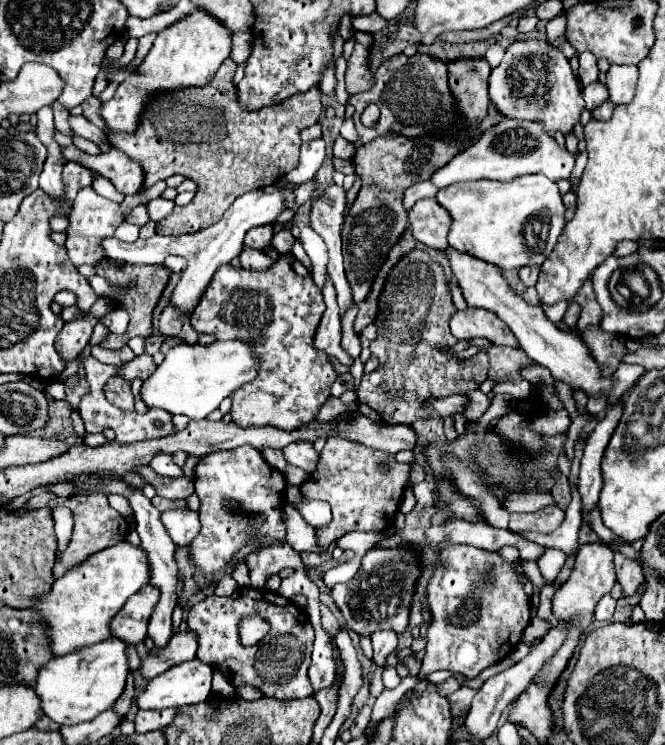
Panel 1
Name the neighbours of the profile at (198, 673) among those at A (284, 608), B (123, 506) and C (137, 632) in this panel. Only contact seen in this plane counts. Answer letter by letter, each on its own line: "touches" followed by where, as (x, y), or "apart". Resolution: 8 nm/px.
A: touches (203, 661)
B: apart
C: apart

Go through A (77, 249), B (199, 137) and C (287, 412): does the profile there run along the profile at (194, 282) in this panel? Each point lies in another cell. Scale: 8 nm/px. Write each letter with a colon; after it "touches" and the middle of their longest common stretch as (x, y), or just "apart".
A: touches (100, 245)
B: touches (216, 221)
C: touches (207, 285)

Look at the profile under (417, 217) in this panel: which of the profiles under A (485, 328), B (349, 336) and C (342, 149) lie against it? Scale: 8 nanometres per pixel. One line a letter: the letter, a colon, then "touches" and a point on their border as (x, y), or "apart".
A: apart
B: apart
C: apart

